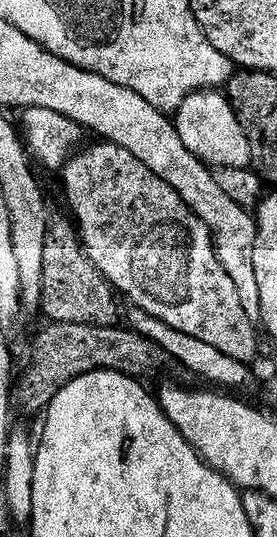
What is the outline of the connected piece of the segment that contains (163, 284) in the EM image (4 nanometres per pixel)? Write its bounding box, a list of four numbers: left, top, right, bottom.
[62,141,256,365]

